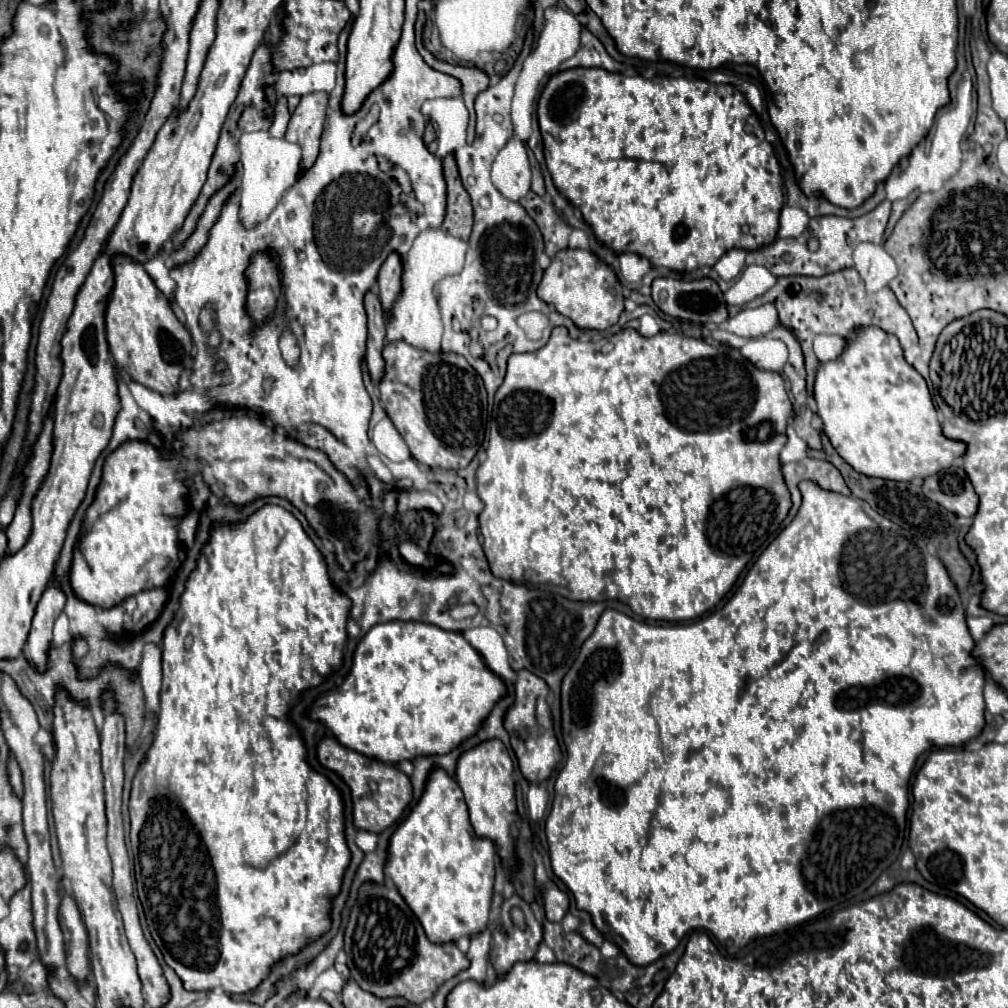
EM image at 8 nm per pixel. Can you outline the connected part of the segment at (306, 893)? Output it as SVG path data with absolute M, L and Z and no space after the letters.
M268 504L264 508L260 508L256 514L252 514L246 522L242 524L236 524L236 526L220 526L216 524L212 534L210 534L210 544L204 546L202 554L200 554L200 560L198 560L198 568L190 574L188 582L186 582L186 590L180 598L180 608L174 616L174 622L168 626L166 634L164 634L164 640L162 640L162 670L164 670L164 678L162 678L162 694L160 694L160 716L158 716L158 728L156 728L156 734L154 734L154 740L152 740L152 746L148 748L146 752L146 762L140 764L140 770L134 778L134 784L132 784L132 796L130 796L130 820L132 820L132 828L130 828L130 842L132 842L132 852L134 852L134 870L136 870L136 886L138 886L138 898L142 902L142 908L144 908L144 914L146 914L146 922L148 922L148 928L152 932L152 938L154 942L158 944L158 948L162 950L162 956L166 960L166 964L184 980L184 986L188 990L212 990L212 988L222 988L230 994L246 994L246 992L252 992L256 990L270 974L270 968L280 962L282 958L286 956L294 956L298 952L302 952L302 948L310 942L314 942L316 938L320 938L322 934L326 934L332 926L332 918L330 918L330 910L332 910L332 900L340 894L340 888L342 888L342 878L344 878L344 872L350 864L350 850L348 850L348 844L346 844L346 836L344 836L344 800L342 800L342 794L340 790L320 772L314 772L308 762L306 762L306 746L304 746L304 740L300 736L300 730L296 724L292 724L288 720L288 708L294 706L298 700L300 700L300 694L308 688L314 688L318 686L320 682L324 682L332 672L336 672L342 664L344 664L344 644L346 644L346 622L348 622L348 616L350 616L350 608L352 608L352 602L342 596L340 592L336 592L330 584L330 578L328 578L328 572L326 572L326 562L322 558L322 554L318 552L318 548L314 546L314 542L306 536L302 524L288 512L288 510L276 510L276 506Z

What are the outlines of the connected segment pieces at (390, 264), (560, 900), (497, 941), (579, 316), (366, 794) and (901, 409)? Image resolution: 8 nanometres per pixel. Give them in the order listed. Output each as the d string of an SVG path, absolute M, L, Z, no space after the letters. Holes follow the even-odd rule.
M394 252L386 258L386 262L380 268L378 274L378 290L380 290L380 302L386 314L390 314L398 294L402 288L402 262L400 256L396 256Z
M550 886L544 890L544 910L550 922L560 922L568 912L568 906L570 906L568 894L562 892L558 886Z
M512 896L502 904L502 926L494 932L494 950L490 950L490 964L496 976L502 978L516 962L530 962L542 942L542 926L536 922L530 906L520 898ZM520 908L526 916L526 930L520 930L510 920L510 910Z
M560 250L552 258L552 264L544 270L544 278L538 286L538 296L546 304L552 304L560 314L568 316L582 330L606 330L608 326L616 324L624 312L624 296L618 276L606 262L600 266L598 258L588 250Z
M324 738L318 744L318 760L326 768L338 772L350 786L356 828L380 834L382 830L392 826L402 816L404 808L412 802L412 784L404 772L400 772L392 764L384 764L380 760L372 760L358 752L352 752L350 748L344 748L336 738Z
M880 328L858 330L856 338L848 338L848 348L840 358L820 364L814 384L814 398L818 416L824 422L824 434L830 438L840 456L864 476L898 482L908 482L914 478L924 480L950 468L950 464L966 452L966 442L950 440L942 434L926 380L904 360L896 336L886 334Z

